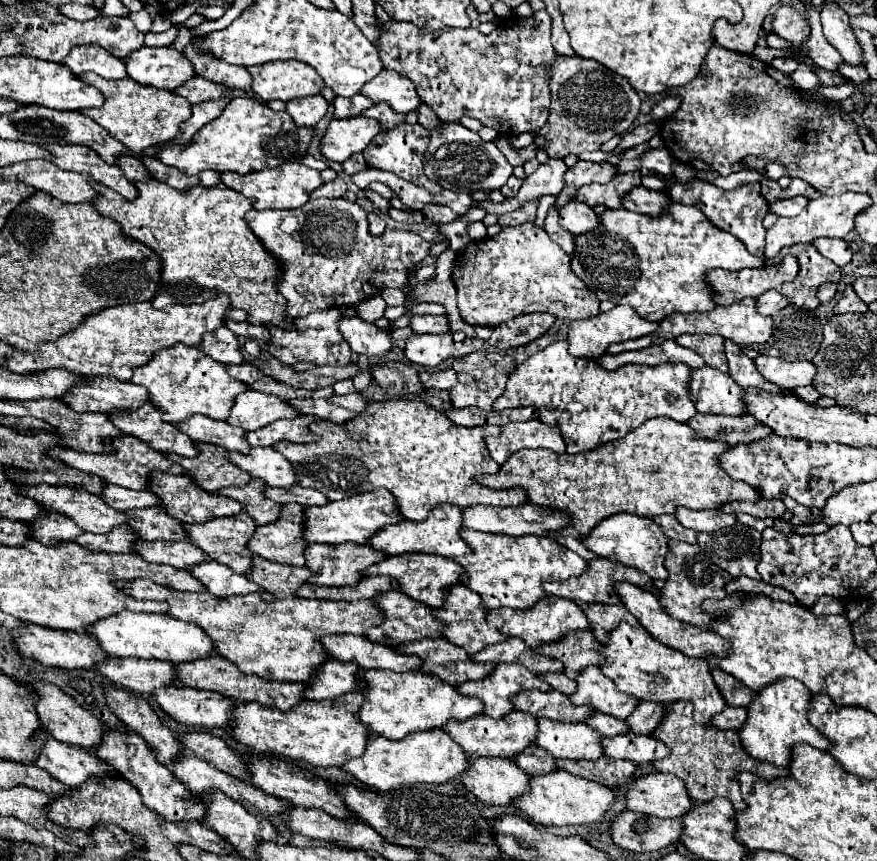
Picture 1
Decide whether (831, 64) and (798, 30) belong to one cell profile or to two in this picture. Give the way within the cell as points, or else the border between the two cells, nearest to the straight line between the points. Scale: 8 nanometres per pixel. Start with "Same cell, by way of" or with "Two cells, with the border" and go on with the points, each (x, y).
Two cells, with the border (805, 15), (807, 20), (809, 21), (810, 35), (808, 35), (808, 38), (805, 41), (802, 41), (800, 49), (806, 52), (806, 56)

